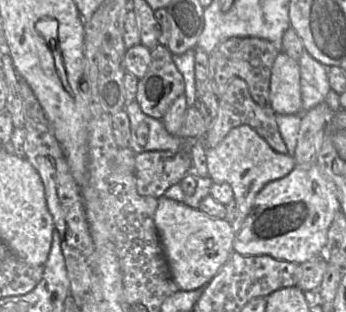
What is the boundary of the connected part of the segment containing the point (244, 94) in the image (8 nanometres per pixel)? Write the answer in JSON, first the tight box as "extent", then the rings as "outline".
{"extent":[204,78,287,154],"outline":[[[239,78],[229,81],[226,92],[218,99],[218,112],[211,126],[208,127],[204,136],[207,149],[218,145],[230,132],[231,129],[248,125],[253,128],[273,150],[281,154],[287,154],[286,144],[280,134],[276,121],[277,113],[270,106],[260,106],[252,98],[247,83]]]}

